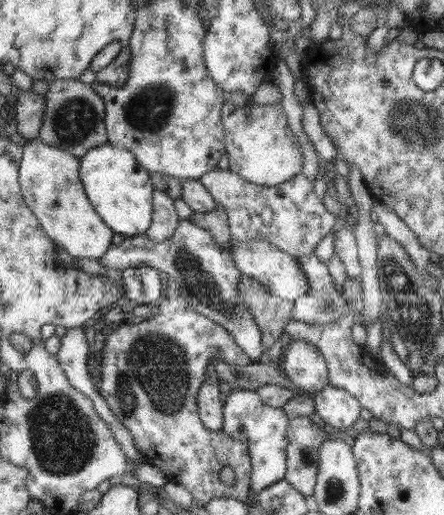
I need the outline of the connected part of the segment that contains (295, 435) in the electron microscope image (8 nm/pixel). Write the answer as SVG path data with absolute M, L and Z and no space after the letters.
M298 416L290 421L285 479L310 499L318 475L318 449L330 436L320 424L309 420L307 416Z

